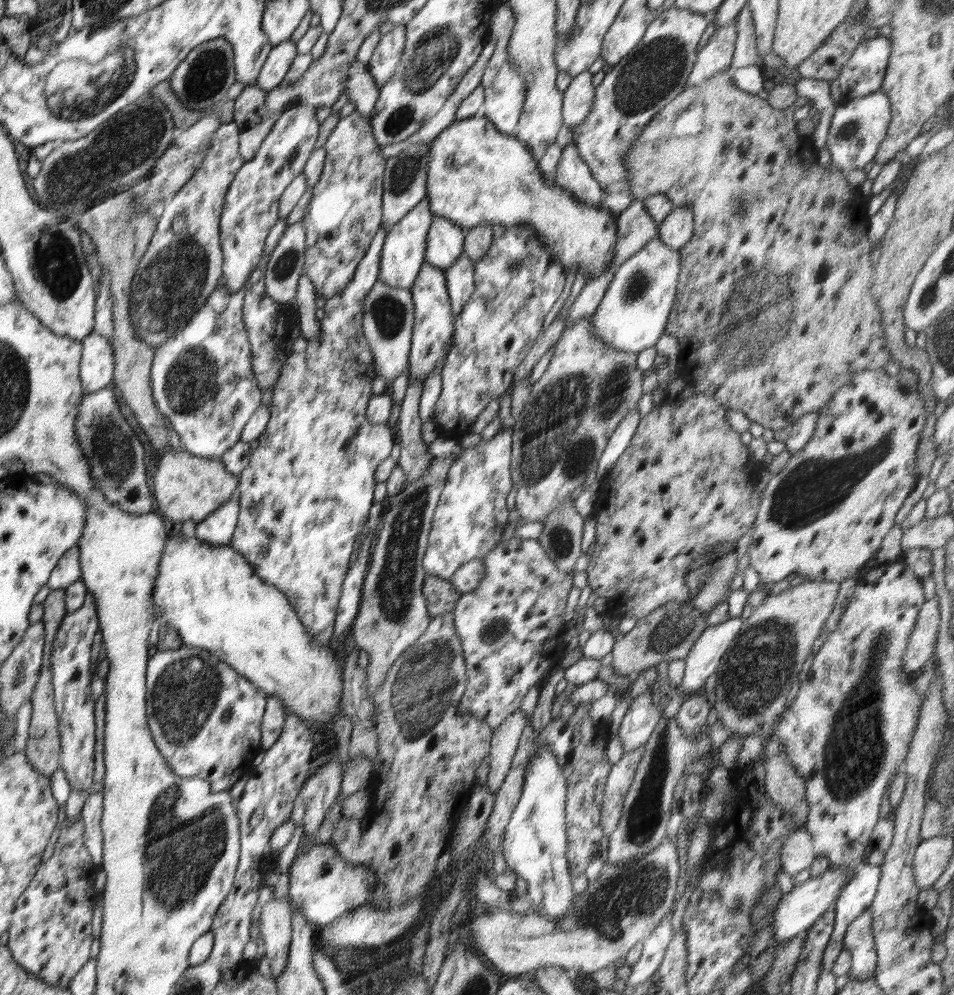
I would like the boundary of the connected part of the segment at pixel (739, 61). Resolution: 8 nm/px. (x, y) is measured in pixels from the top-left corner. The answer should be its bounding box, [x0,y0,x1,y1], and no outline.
[729,4,760,71]

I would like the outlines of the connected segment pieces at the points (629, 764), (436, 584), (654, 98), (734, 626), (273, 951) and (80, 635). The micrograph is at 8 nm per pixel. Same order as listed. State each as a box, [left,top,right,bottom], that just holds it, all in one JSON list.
[[598,744,645,836],[422,574,462,617],[573,6,714,214],[681,618,742,696],[256,897,292,979],[50,595,98,792]]

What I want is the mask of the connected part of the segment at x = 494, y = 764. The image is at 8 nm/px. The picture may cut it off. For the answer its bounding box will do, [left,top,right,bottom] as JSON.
[485,709,528,793]

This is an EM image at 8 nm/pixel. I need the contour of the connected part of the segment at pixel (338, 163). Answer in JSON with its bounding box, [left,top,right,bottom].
[302,111,388,298]

